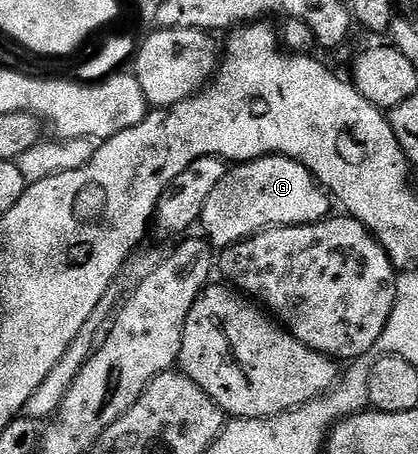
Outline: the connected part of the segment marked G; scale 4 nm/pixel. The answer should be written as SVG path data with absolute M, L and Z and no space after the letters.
M278 155L262 157L256 161L244 161L228 168L221 183L217 183L213 195L209 195L209 199L205 202L201 233L216 250L222 251L237 244L238 241L252 237L254 233L262 233L265 229L276 229L278 225L312 225L318 221L325 221L332 212L331 205L333 206L333 201L327 190L299 161Z

